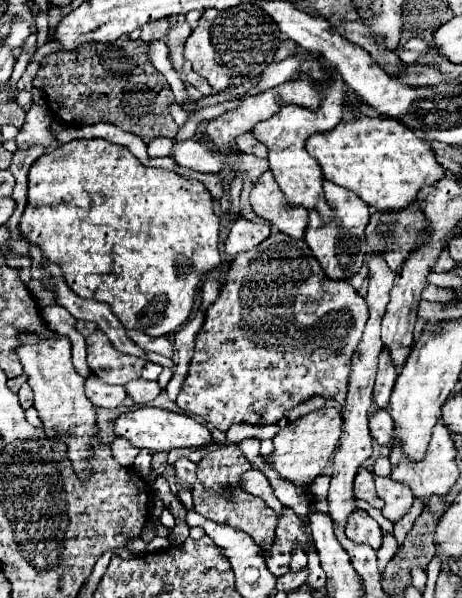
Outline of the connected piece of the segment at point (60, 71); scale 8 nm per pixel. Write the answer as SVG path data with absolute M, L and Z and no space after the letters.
M121 35L121 39L111 43L83 43L73 51L51 53L41 61L33 85L45 93L47 105L51 103L55 115L63 123L75 123L75 125L109 123L121 127L127 133L139 135L145 143L149 143L155 137L175 137L177 133L177 123L167 111L167 107L175 101L173 91L165 81L165 77L151 65L147 57L147 43L141 39L133 41L127 35Z

